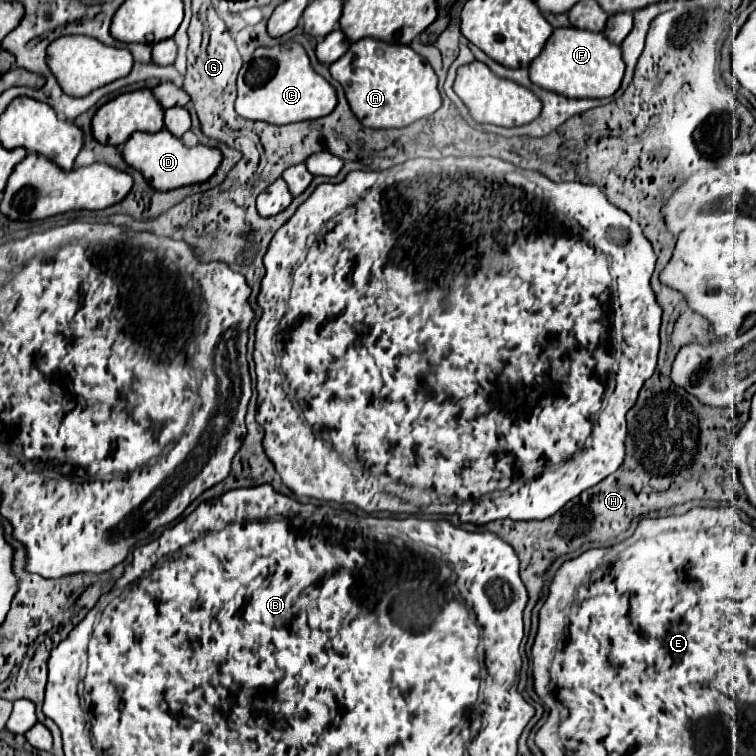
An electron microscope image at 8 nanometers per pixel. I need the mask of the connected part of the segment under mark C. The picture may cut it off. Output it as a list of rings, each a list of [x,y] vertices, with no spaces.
[[[287,41],[277,47],[259,47],[251,61],[243,65],[237,77],[235,111],[243,119],[265,121],[271,125],[287,125],[305,119],[319,119],[329,115],[337,105],[335,89],[313,71],[305,49]]]

